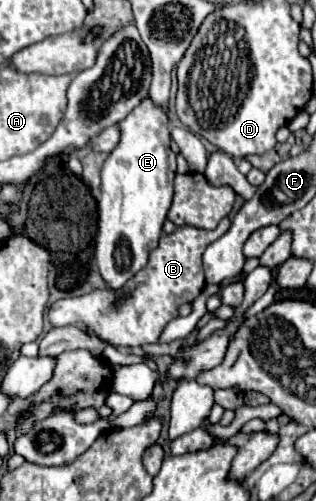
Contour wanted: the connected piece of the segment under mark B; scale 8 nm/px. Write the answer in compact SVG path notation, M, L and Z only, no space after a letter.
M224 218L214 230L202 230L194 226L180 226L174 234L164 234L160 246L150 252L146 268L142 268L124 288L132 294L122 306L114 306L120 292L94 290L84 296L68 296L54 302L48 308L48 320L52 326L80 326L92 330L112 346L146 346L156 344L166 324L178 318L178 308L198 298L204 288L202 254L208 244L218 240L230 228L230 220Z

